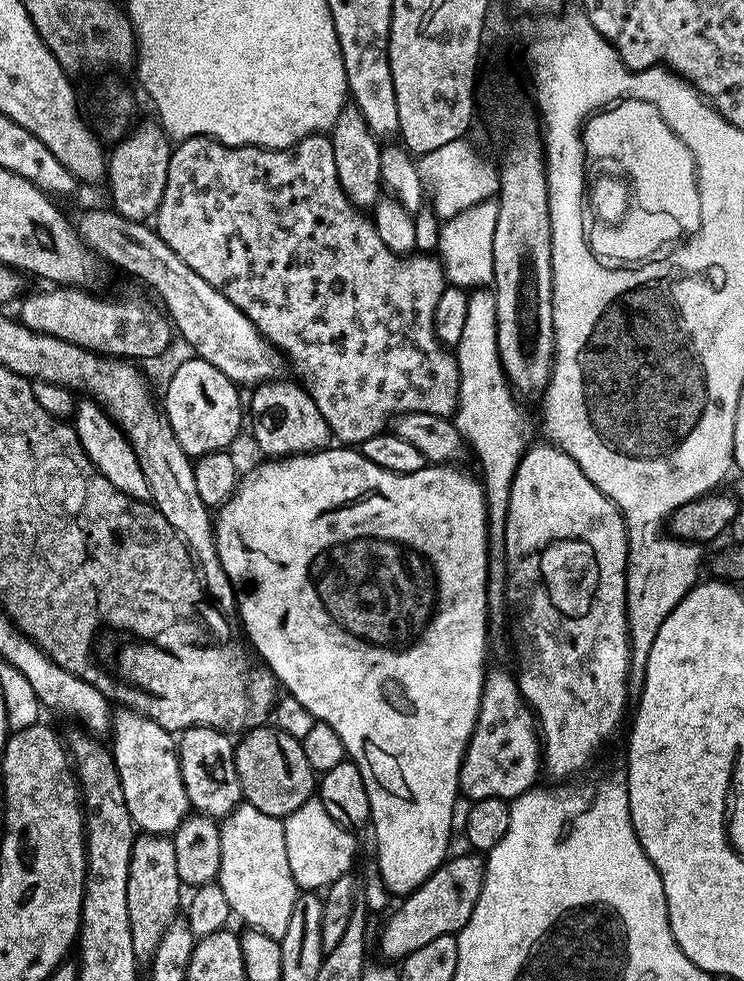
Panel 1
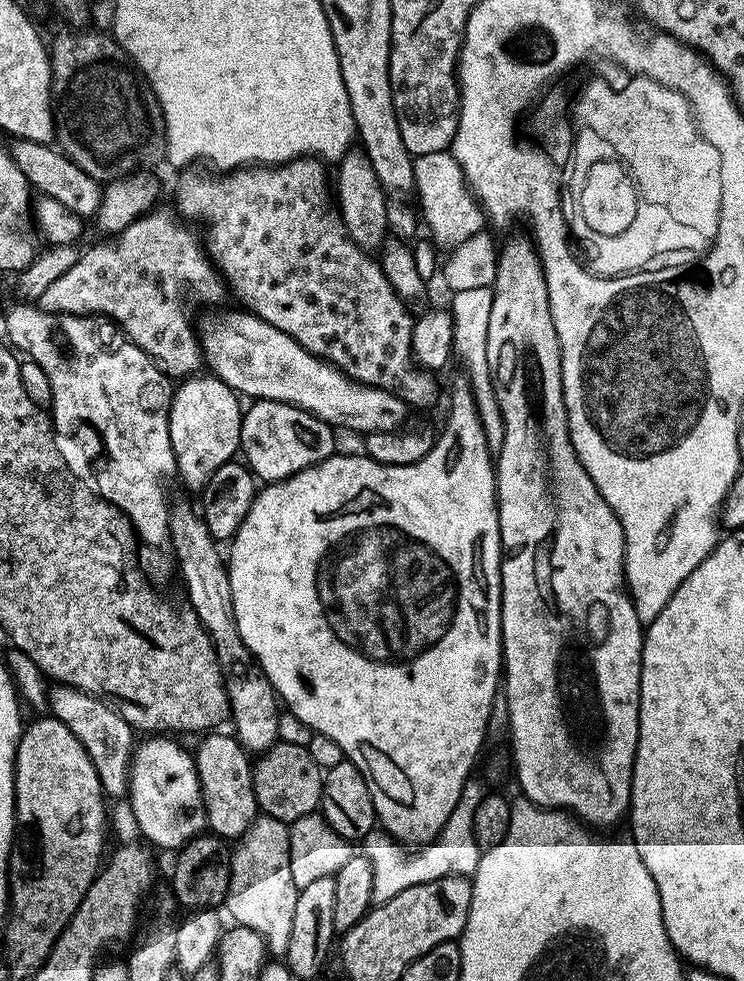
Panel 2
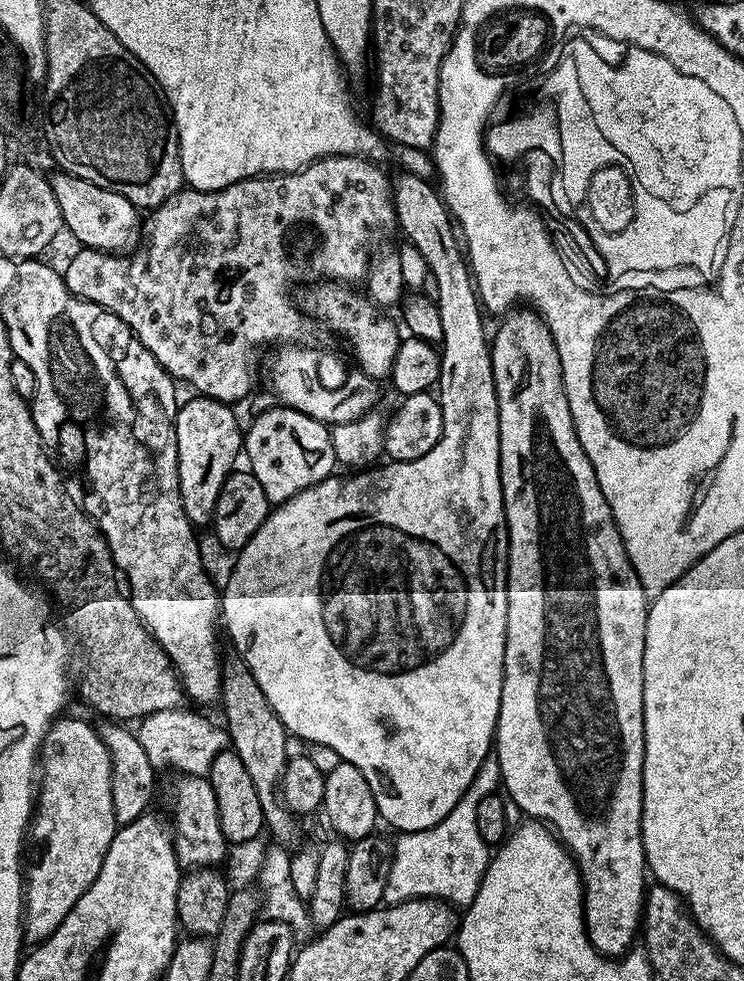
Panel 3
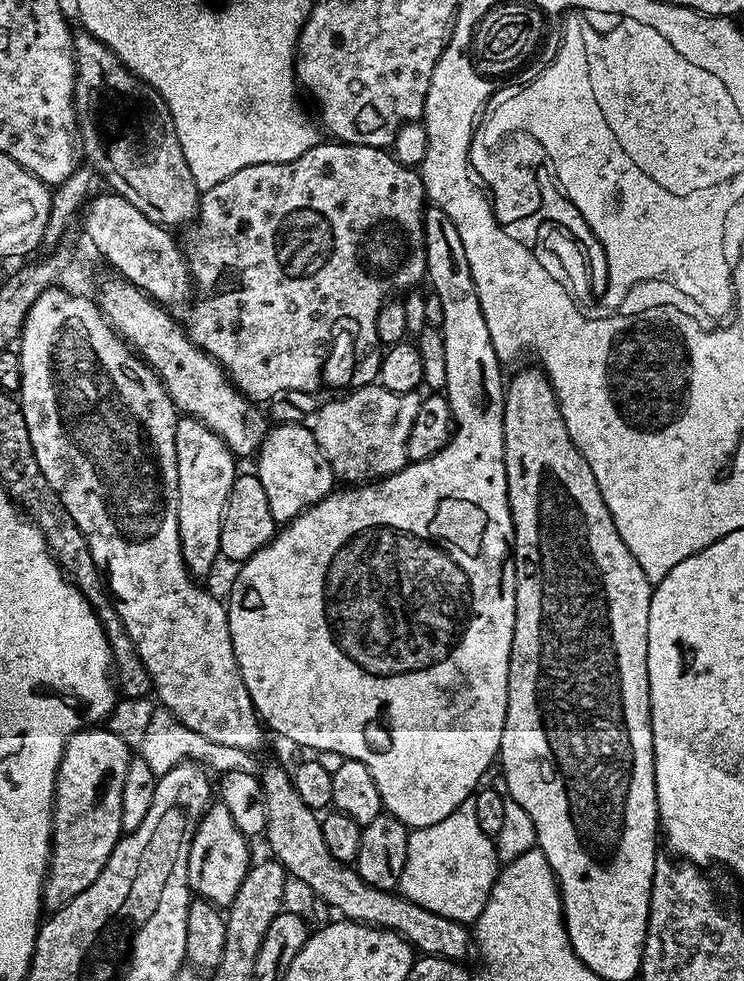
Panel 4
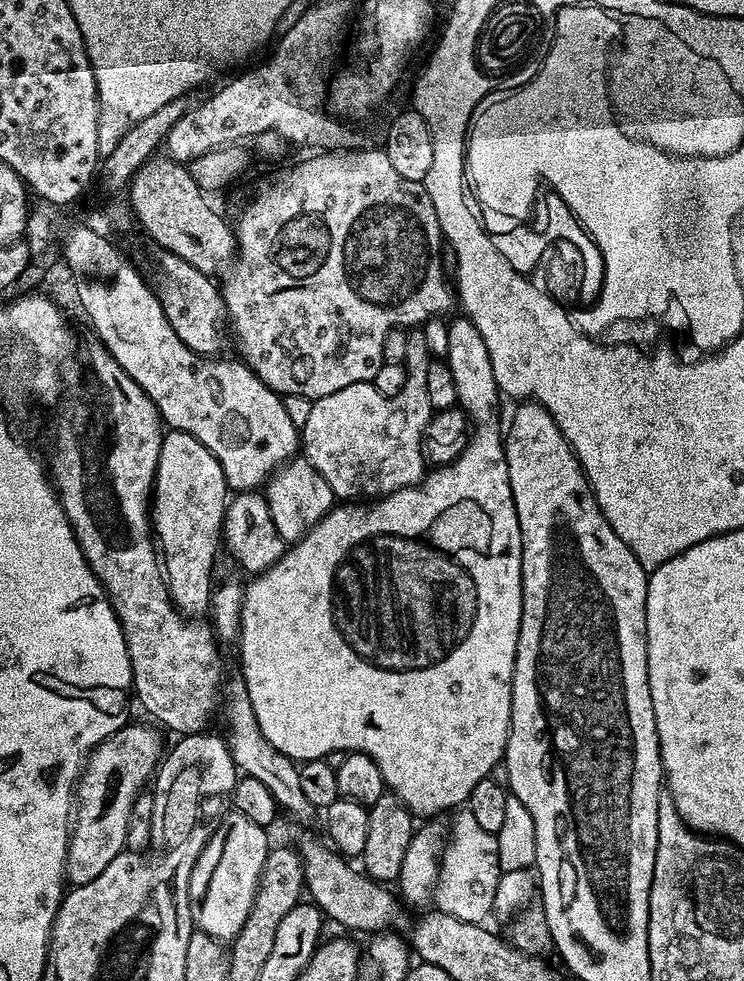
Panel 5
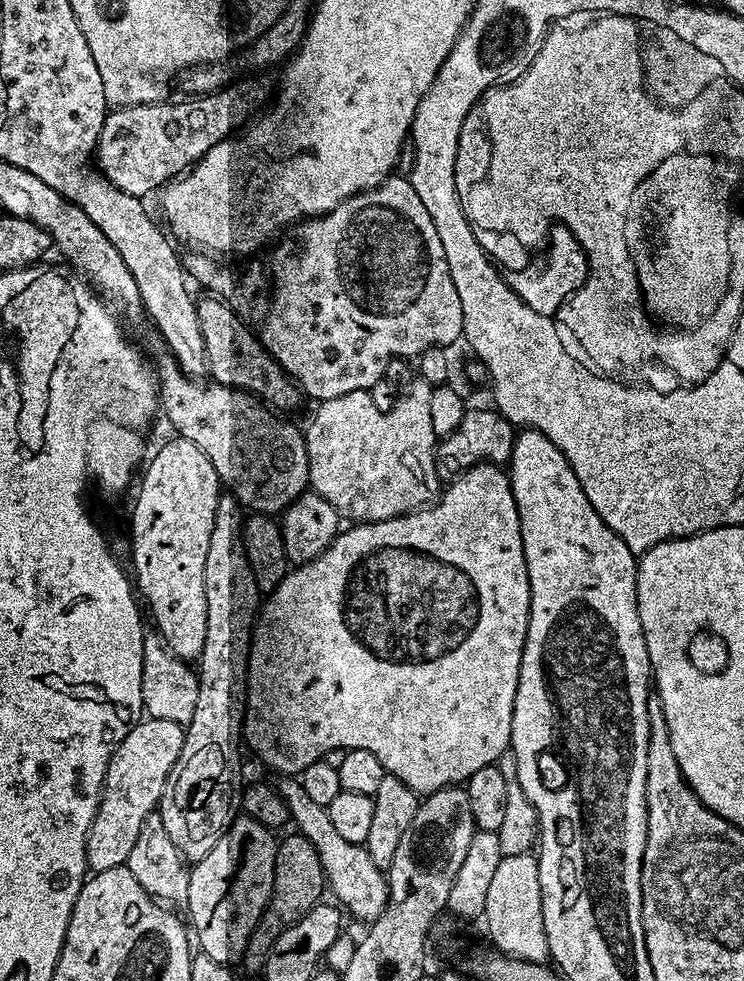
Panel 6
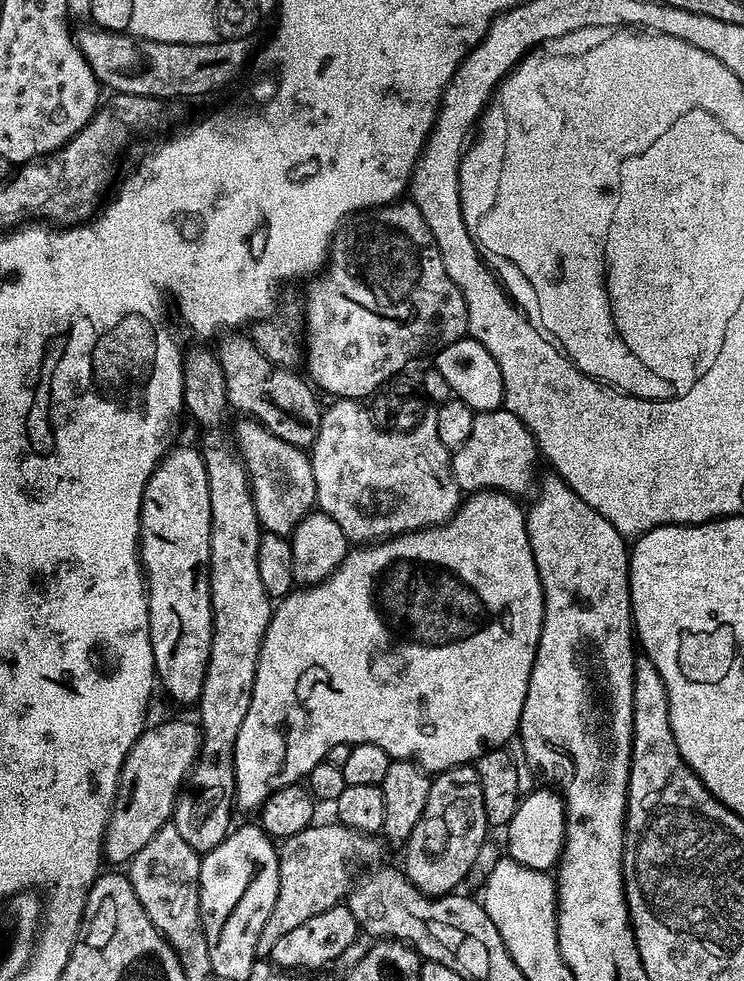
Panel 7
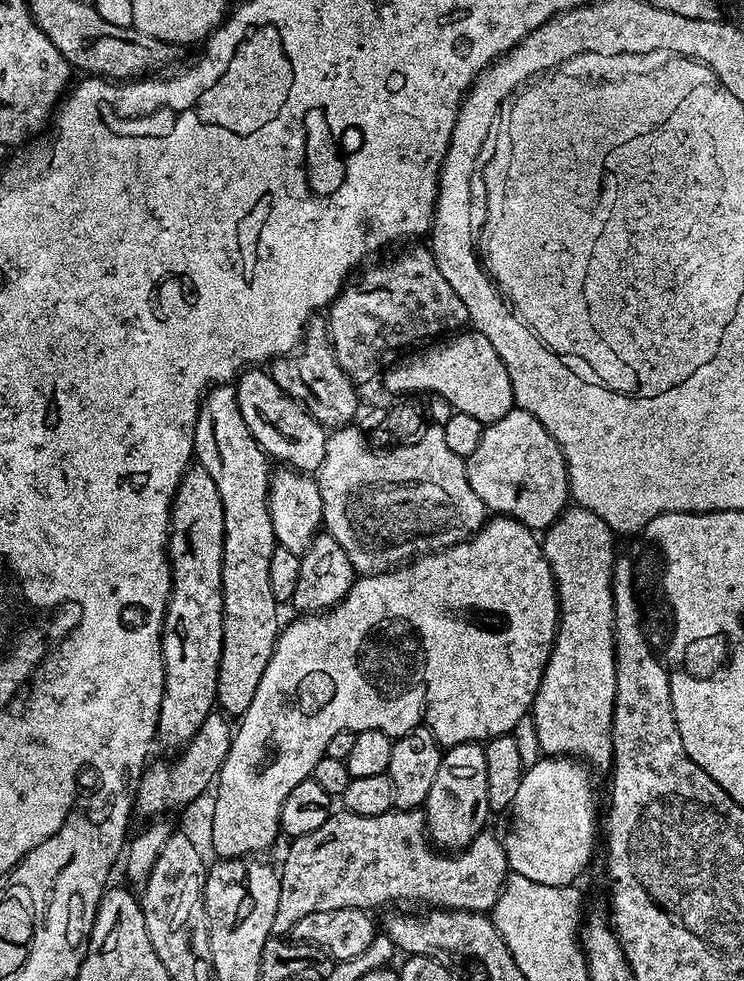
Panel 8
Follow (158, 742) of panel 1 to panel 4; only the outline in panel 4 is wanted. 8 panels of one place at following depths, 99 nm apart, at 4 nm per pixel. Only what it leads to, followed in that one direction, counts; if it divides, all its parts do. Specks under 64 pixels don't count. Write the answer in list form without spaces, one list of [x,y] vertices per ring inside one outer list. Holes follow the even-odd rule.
[[[216,802],[200,819],[198,830],[194,834],[194,842],[190,846],[188,859],[188,886],[199,899],[209,900],[217,906],[227,906],[234,902],[234,894],[238,894],[238,886],[242,886],[242,878],[246,878],[250,867],[249,837],[234,826],[234,818],[230,818],[230,810]]]

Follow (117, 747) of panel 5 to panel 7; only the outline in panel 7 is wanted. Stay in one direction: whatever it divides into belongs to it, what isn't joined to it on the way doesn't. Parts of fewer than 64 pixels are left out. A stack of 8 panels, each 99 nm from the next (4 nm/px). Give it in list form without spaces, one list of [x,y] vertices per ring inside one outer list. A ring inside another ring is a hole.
[[[168,720],[165,724],[154,725],[153,728],[152,725],[145,727],[138,742],[134,742],[122,766],[118,794],[104,835],[104,855],[107,863],[112,863],[109,865],[127,865],[136,857],[138,850],[142,850],[142,846],[146,846],[146,842],[150,842],[150,838],[154,838],[154,834],[158,834],[158,830],[162,830],[162,826],[173,819],[176,798],[180,794],[180,789],[184,787],[184,781],[188,779],[188,773],[191,772],[197,756],[200,755],[201,739],[202,733],[193,721],[191,724],[188,720]]]

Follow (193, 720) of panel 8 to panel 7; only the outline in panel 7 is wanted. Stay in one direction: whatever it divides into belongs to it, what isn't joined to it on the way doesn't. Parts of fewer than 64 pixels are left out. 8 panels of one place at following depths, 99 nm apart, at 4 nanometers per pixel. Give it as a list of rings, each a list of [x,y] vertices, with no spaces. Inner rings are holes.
[[[171,448],[146,482],[140,507],[140,566],[148,586],[150,646],[154,650],[159,687],[164,687],[165,694],[174,703],[195,705],[202,694],[212,645],[212,599],[208,581],[212,519],[206,462],[203,455],[193,448]]]

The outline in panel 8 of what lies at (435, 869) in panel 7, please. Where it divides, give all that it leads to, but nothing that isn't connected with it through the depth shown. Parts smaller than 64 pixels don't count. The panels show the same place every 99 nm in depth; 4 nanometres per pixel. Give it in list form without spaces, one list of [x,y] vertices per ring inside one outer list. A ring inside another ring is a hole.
[[[454,744],[451,745],[441,755],[438,775],[434,777],[434,783],[430,785],[430,794],[422,806],[426,821],[426,831],[428,839],[437,849],[447,850],[449,853],[456,854],[465,848],[469,848],[478,838],[478,834],[485,831],[484,824],[490,817],[488,799],[486,798],[486,754],[484,744]]]

